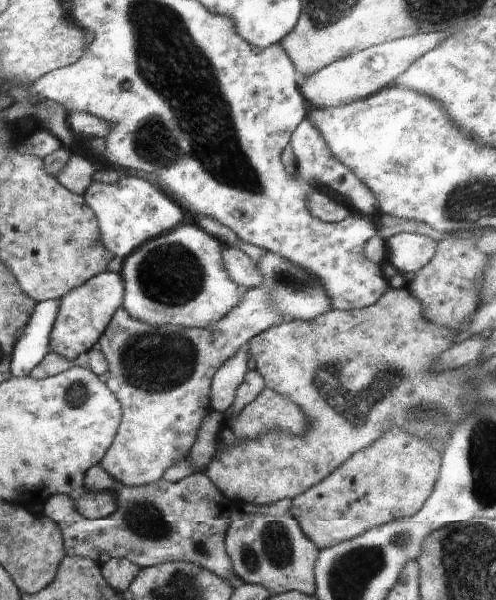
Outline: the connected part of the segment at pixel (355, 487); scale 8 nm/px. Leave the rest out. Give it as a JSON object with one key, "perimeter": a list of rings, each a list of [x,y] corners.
{"perimeter":[[[398,427],[386,429],[368,449],[354,453],[341,463],[330,475],[327,475],[320,483],[314,485],[292,499],[290,515],[298,521],[304,535],[318,547],[326,549],[334,543],[344,543],[362,535],[370,527],[384,525],[418,513],[420,508],[429,499],[438,471],[441,467],[441,450],[428,445],[420,437],[406,433]]]}

